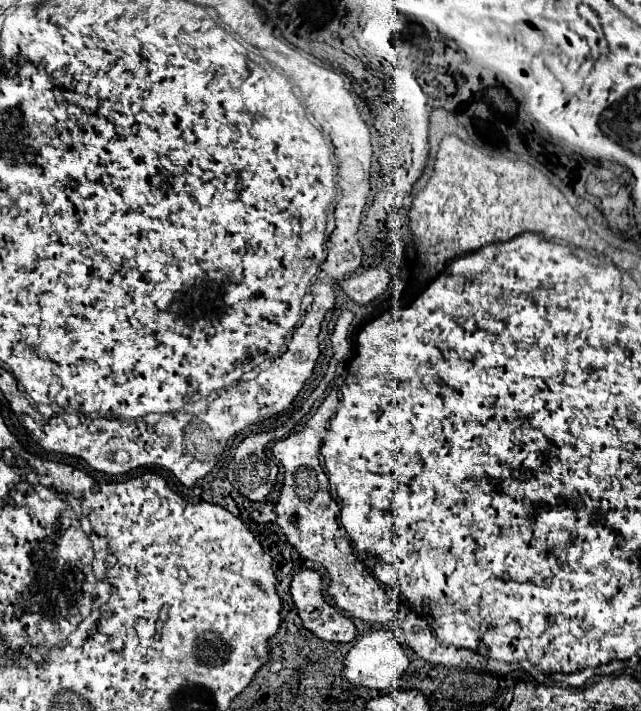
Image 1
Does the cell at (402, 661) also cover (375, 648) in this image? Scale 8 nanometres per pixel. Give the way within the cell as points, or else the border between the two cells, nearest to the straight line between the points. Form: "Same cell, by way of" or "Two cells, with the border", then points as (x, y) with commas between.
Same cell, by way of (389, 660)

